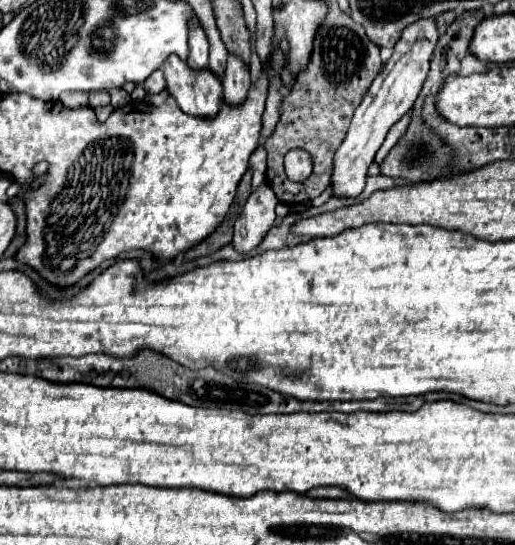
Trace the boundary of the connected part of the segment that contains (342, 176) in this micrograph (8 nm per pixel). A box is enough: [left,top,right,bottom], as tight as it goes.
[332,18,438,196]

